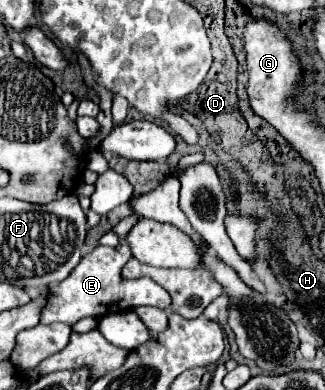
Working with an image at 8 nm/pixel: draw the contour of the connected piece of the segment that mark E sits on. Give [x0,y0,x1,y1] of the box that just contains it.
[42,244,172,326]

